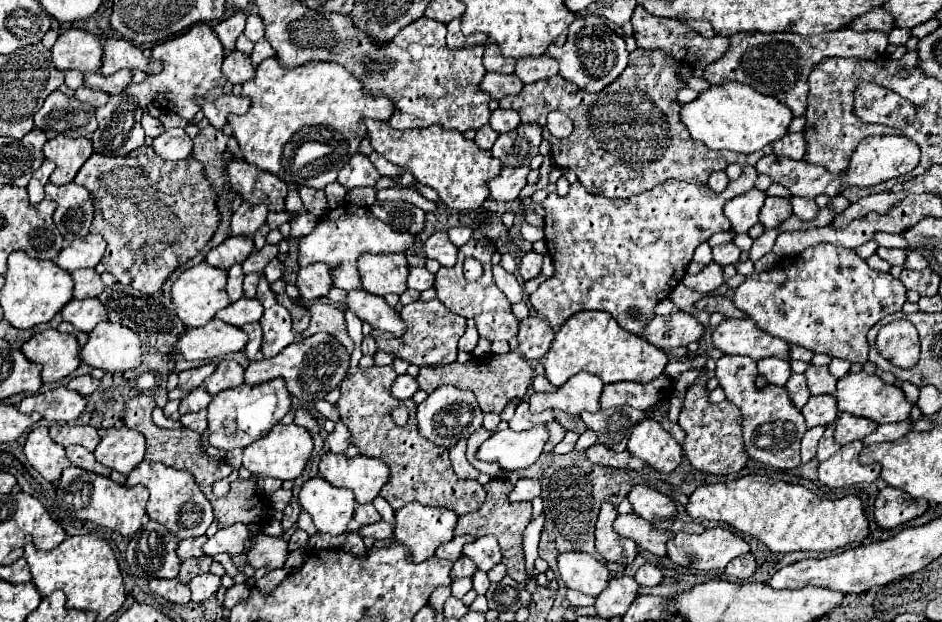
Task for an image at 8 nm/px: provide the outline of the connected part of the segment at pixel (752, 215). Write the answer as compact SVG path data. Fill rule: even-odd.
M753 188L748 193L736 195L724 205L724 215L730 219L734 233L746 233L754 223L758 223L758 213L765 198L764 191Z

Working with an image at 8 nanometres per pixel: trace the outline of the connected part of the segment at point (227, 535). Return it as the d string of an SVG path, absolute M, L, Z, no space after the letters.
M234 523L232 527L216 531L214 537L210 537L204 545L206 555L216 555L216 553L228 553L228 555L240 555L244 553L244 545L250 539L250 531L244 523Z

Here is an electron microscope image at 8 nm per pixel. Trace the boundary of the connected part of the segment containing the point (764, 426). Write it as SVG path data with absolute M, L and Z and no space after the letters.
M724 355L716 361L716 377L720 387L726 391L726 399L742 411L744 443L748 455L764 465L772 465L774 469L794 469L800 465L800 441L806 433L804 417L798 409L790 407L790 397L786 397L784 387L768 385L764 389L756 389L756 375L756 363L750 357Z

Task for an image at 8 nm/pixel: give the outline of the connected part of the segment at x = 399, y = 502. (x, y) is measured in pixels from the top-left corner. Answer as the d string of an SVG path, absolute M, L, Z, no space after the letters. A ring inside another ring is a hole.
M370 367L370 369L356 369L346 381L340 385L340 399L336 403L340 421L350 431L350 443L358 447L360 455L382 459L390 469L390 481L382 487L380 497L384 497L392 509L400 509L410 501L418 501L428 507L446 507L456 515L470 513L480 509L486 491L476 479L458 479L446 447L436 447L432 441L426 441L416 429L416 403L406 399L404 405L410 409L410 419L404 427L394 425L390 411L400 403L396 397L390 395L390 385L396 381L394 367Z

